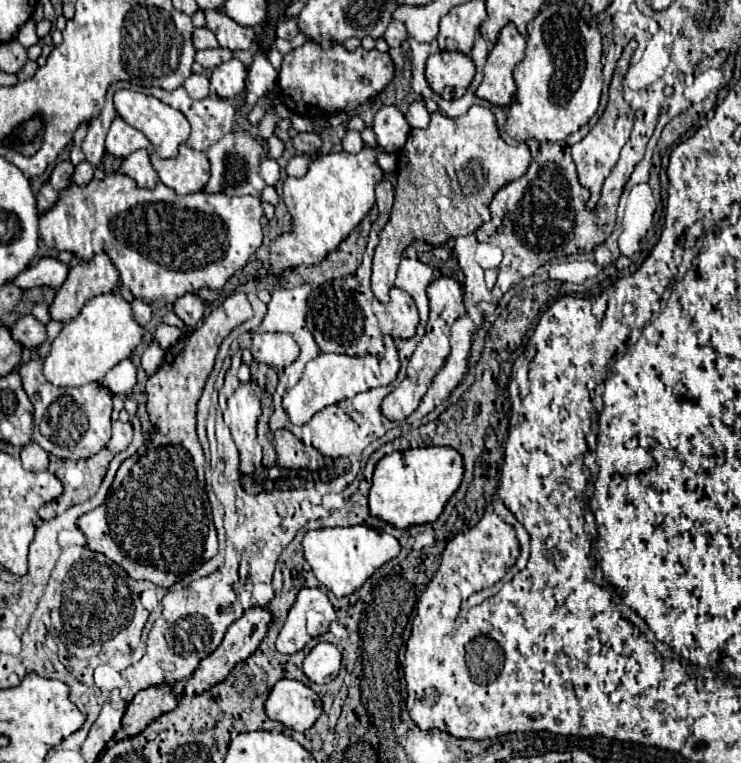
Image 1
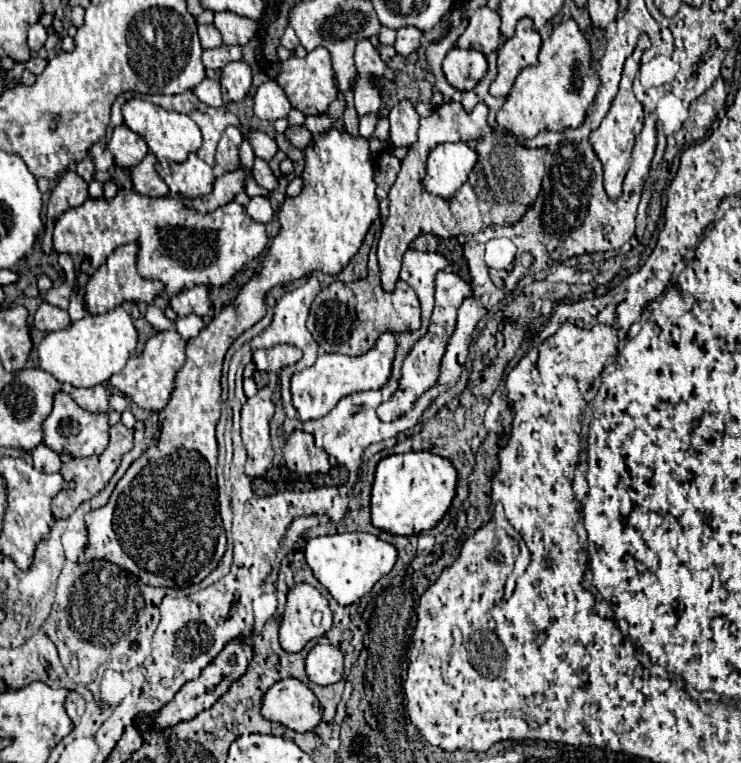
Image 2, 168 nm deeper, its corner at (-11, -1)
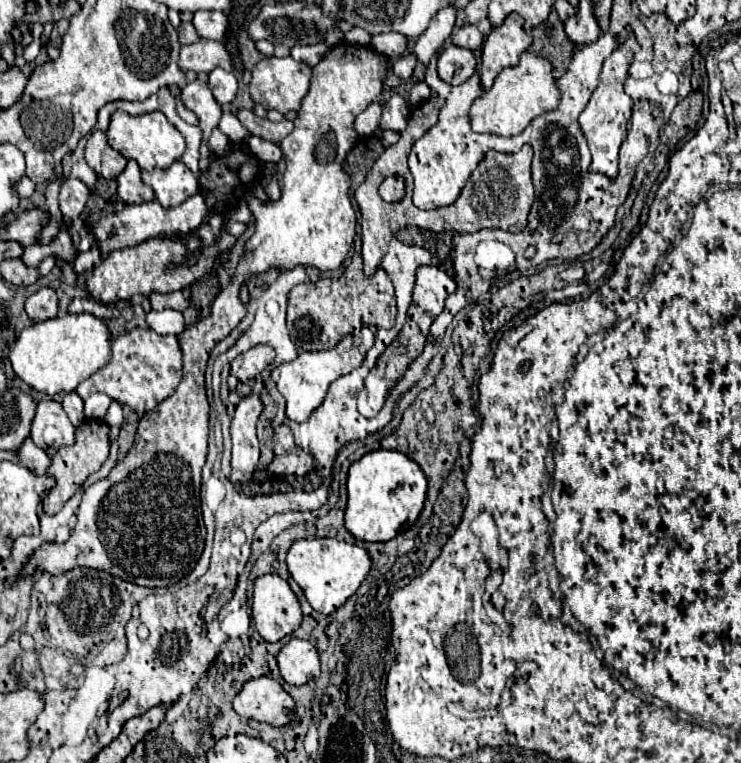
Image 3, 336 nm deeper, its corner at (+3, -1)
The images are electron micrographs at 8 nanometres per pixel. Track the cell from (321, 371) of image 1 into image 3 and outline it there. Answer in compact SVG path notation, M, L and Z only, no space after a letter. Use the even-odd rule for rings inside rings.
M362 327L360 331L360 343L354 341L352 335L346 335L334 349L330 351L316 351L316 353L302 353L294 361L278 365L272 371L272 379L278 385L278 391L286 399L286 415L290 421L304 423L310 419L310 415L324 403L324 397L328 393L328 387L338 379L354 369L358 369L364 363L364 357L368 349L374 345L374 331L370 327Z

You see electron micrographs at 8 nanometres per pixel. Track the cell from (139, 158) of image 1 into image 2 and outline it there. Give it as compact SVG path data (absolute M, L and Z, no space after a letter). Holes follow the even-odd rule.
M148 153L132 169L134 191L140 193L140 195L146 195L146 197L164 197L164 195L168 195L168 187L162 181L162 177L156 173L154 165L156 165L156 157L152 153Z

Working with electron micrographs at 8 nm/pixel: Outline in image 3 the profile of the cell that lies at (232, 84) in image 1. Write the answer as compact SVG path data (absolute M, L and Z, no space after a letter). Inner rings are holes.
M216 67L214 71L210 71L208 85L210 85L210 89L212 89L214 99L218 101L218 105L232 103L232 99L236 97L236 89L238 89L236 77L230 71L224 71L222 67Z

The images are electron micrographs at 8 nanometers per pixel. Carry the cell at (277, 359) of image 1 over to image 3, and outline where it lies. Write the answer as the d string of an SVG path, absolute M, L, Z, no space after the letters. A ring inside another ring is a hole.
M256 345L254 349L248 349L246 353L240 353L232 361L232 375L236 375L240 381L248 381L256 377L262 369L266 369L276 359L276 351L268 345Z

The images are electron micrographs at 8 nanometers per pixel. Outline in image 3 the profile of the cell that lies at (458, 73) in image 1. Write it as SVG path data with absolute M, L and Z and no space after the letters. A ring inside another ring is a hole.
M450 45L438 57L438 75L448 85L464 83L474 71L476 71L476 59L470 49Z

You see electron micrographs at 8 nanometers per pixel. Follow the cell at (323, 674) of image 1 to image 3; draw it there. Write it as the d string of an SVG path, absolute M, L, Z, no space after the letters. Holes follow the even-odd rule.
M292 639L278 653L278 667L286 683L304 685L320 677L318 649L304 639Z

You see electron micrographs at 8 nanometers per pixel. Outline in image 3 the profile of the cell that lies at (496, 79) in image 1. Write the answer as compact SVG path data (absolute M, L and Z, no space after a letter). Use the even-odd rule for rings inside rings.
M510 13L506 21L498 29L492 29L486 37L480 67L482 87L486 91L492 87L496 75L506 67L518 65L520 53L524 53L530 47L532 37L522 29L522 23L524 21L518 13Z

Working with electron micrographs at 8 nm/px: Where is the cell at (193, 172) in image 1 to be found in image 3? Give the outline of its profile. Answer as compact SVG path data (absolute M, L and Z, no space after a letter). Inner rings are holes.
M174 161L168 169L142 171L142 181L154 189L158 203L166 207L180 205L200 191L198 177L182 161Z

